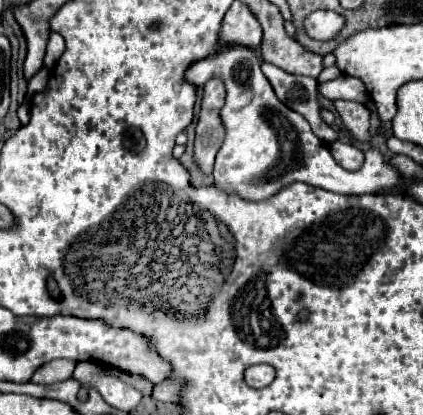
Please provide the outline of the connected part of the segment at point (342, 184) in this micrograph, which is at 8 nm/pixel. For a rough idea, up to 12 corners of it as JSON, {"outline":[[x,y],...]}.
{"outline":[[244,45],[191,65],[226,85],[214,185],[264,201],[296,181],[334,193],[404,185],[370,147],[358,171],[288,109]]}

